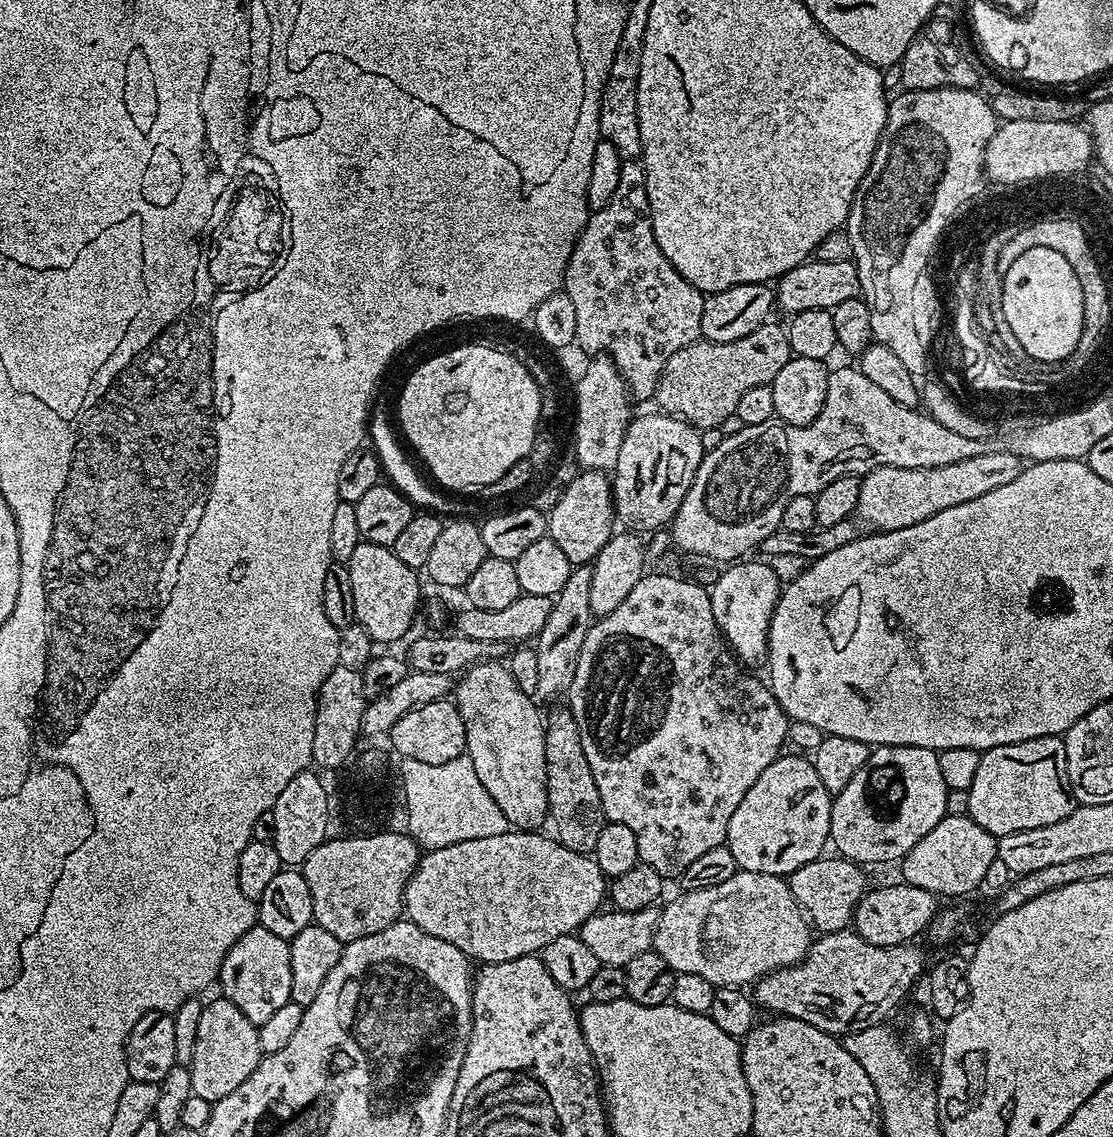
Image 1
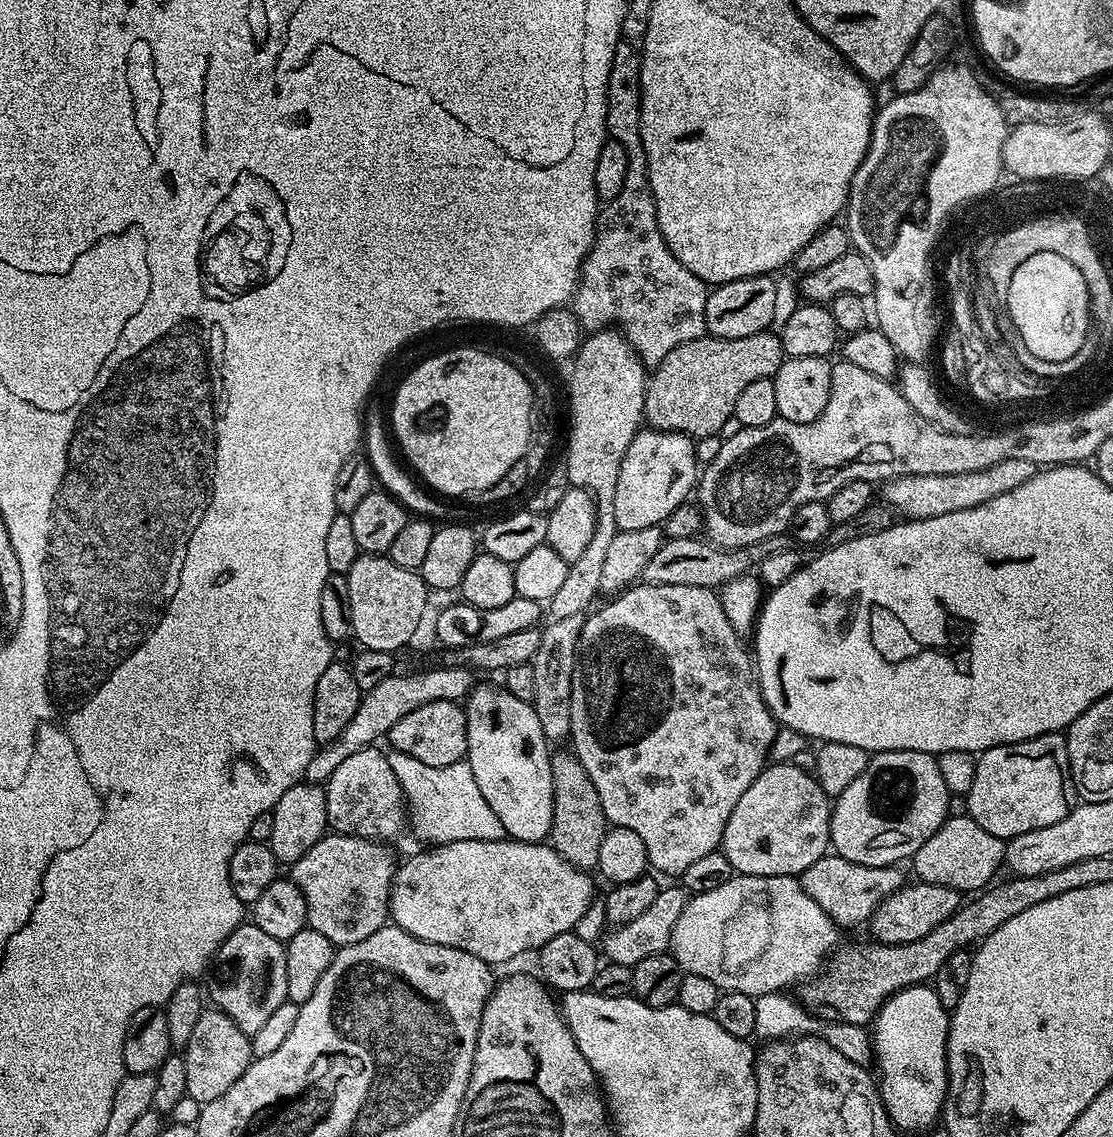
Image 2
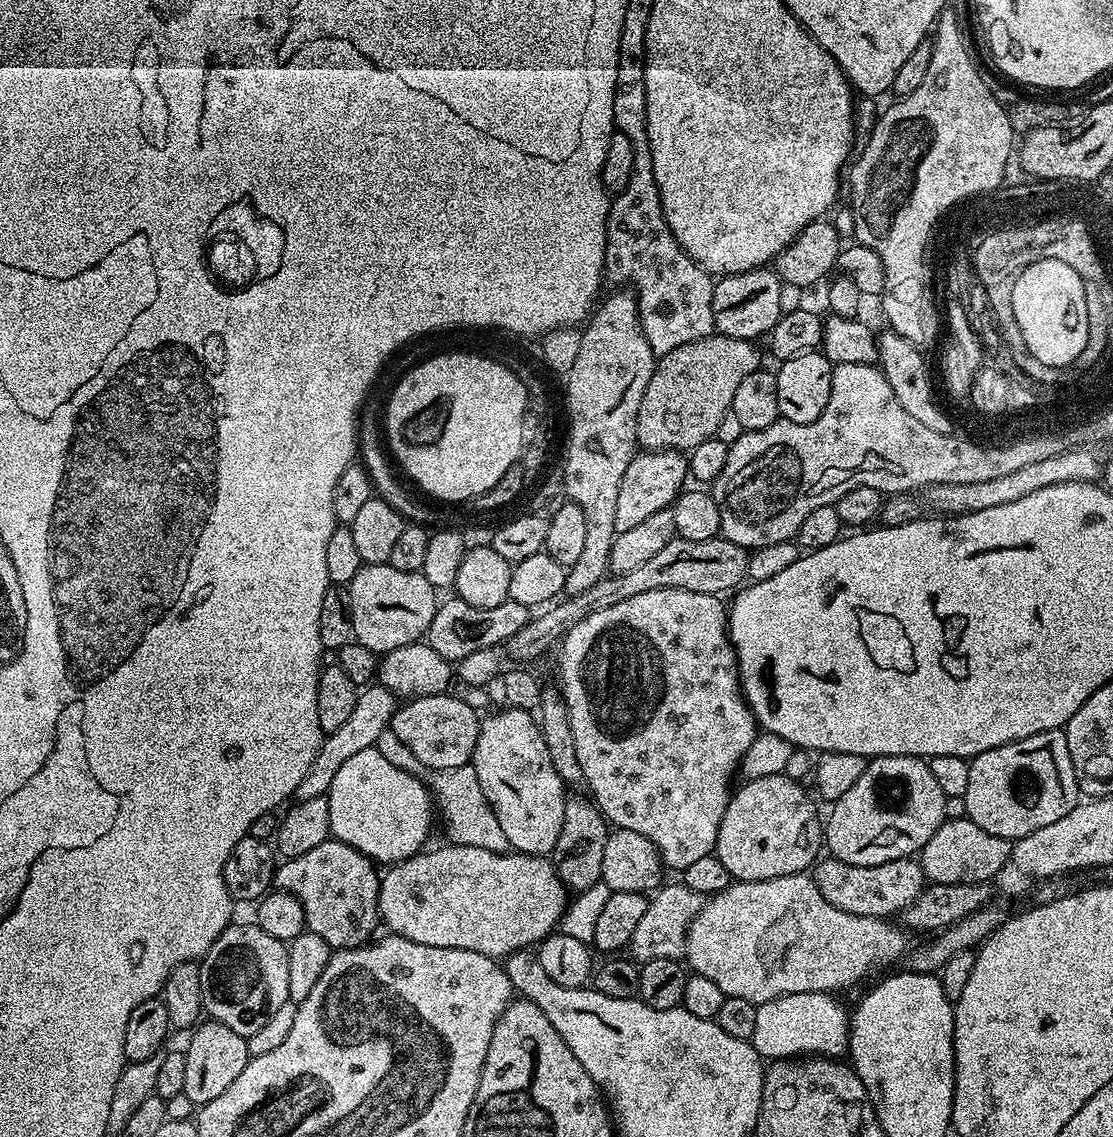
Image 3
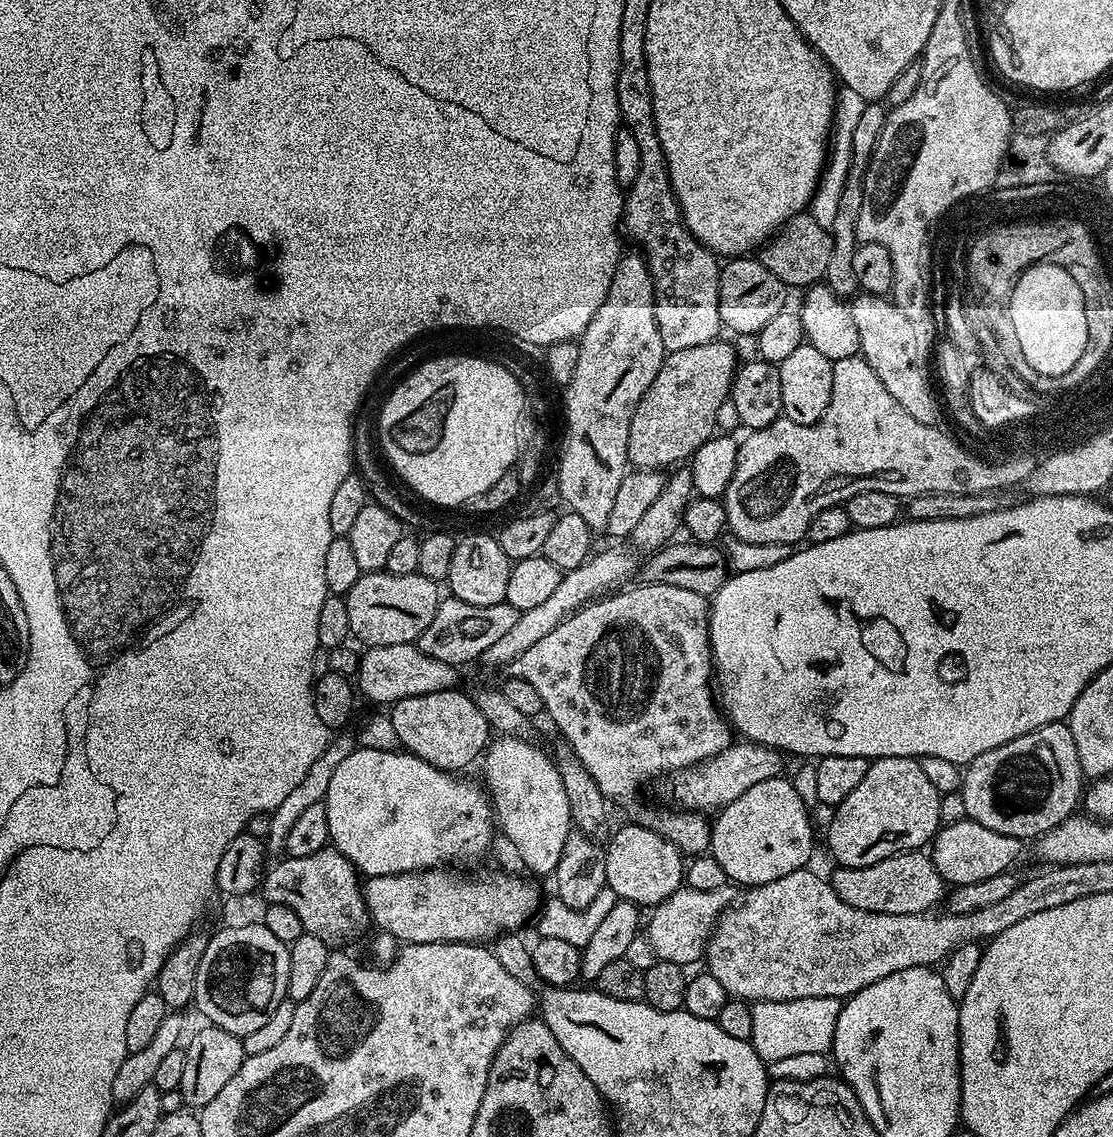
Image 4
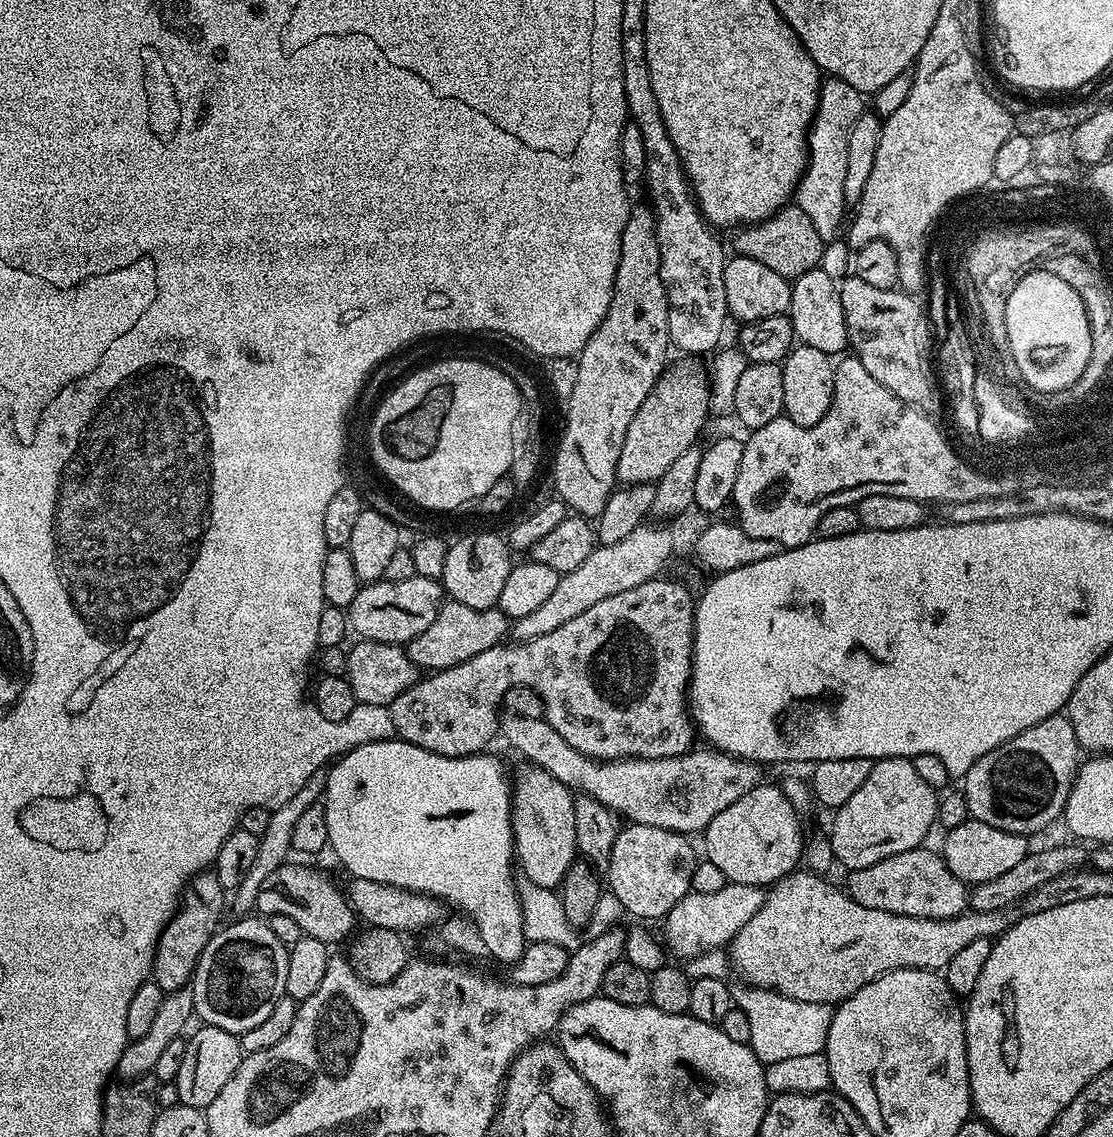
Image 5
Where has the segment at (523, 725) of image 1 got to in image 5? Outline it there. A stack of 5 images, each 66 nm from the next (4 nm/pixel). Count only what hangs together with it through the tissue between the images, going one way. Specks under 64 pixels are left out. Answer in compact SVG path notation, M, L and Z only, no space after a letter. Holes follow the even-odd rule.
M524 766L520 773L515 773L512 785L512 843L514 856L519 869L530 878L534 886L559 889L564 875L572 864L577 863L576 835L574 834L574 793L567 788L554 774L535 766Z

